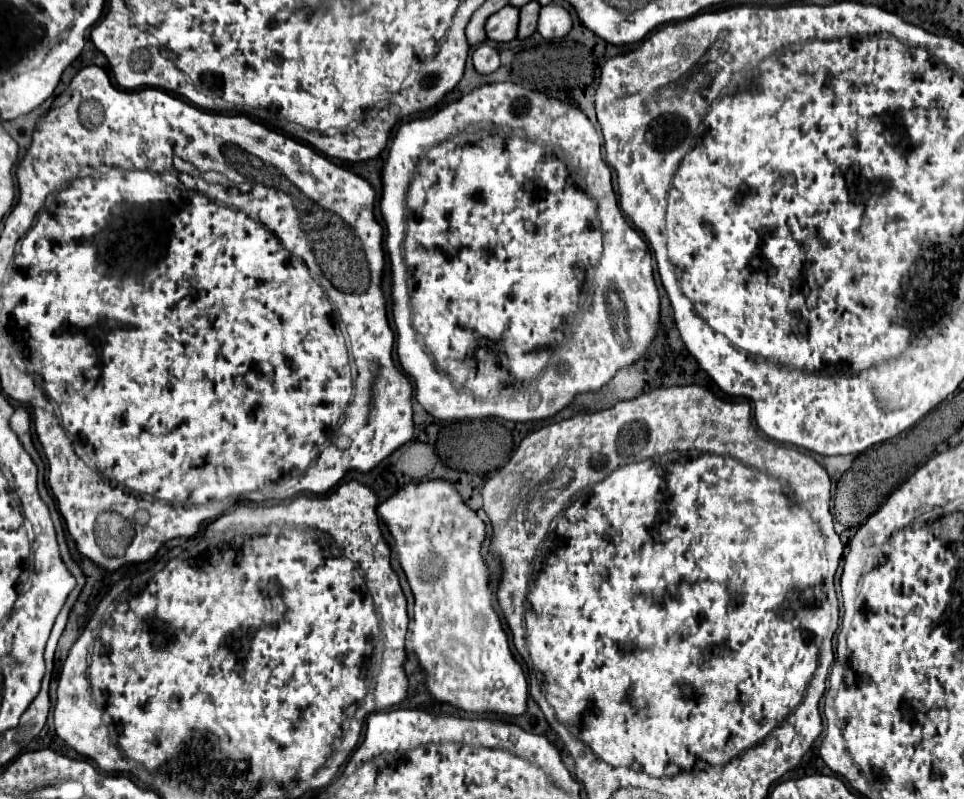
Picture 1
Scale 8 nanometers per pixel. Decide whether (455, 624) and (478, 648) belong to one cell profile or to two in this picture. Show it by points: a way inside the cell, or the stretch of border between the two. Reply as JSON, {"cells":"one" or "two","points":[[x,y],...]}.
{"cells":"one","points":[[468,635]]}

